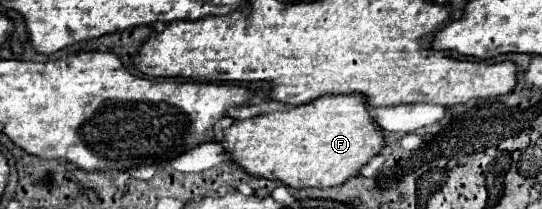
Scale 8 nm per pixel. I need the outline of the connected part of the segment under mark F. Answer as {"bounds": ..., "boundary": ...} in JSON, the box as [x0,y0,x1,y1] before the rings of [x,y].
{"bounds":[222,94,384,188],"boundary":[[[362,94],[350,96],[322,96],[310,104],[296,106],[288,112],[270,112],[264,116],[236,120],[228,130],[224,130],[222,138],[224,148],[230,152],[232,162],[238,162],[246,172],[254,176],[264,176],[270,180],[280,180],[292,188],[330,188],[340,186],[346,180],[358,176],[360,168],[370,162],[370,158],[378,156],[384,148],[384,132],[378,128],[370,114],[370,104]]]}

